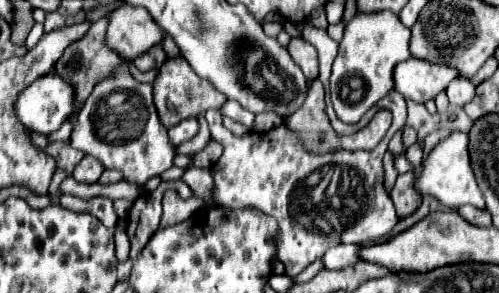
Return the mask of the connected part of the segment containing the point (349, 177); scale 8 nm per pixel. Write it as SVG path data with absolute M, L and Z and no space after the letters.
M310 24L304 26L302 38L316 46L320 58L320 80L325 88L326 114L337 133L355 132L359 125L364 126L380 108L390 110L394 114L392 128L384 136L384 140L372 152L348 152L348 150L332 150L328 154L312 154L306 152L302 140L288 130L286 126L276 126L272 132L252 132L246 136L234 136L222 126L222 114L218 110L208 110L206 120L210 124L212 140L224 146L222 158L212 166L212 176L216 182L214 200L220 206L228 208L256 208L278 222L280 238L276 242L278 260L286 266L288 276L300 274L308 264L320 260L324 252L342 242L342 234L348 234L348 242L368 242L378 240L388 234L396 222L394 204L384 190L384 168L382 156L388 150L388 140L406 124L406 100L402 94L392 90L375 104L356 124L346 124L334 114L330 102L330 75L332 64L338 54L338 42L334 42L326 30L314 28Z

